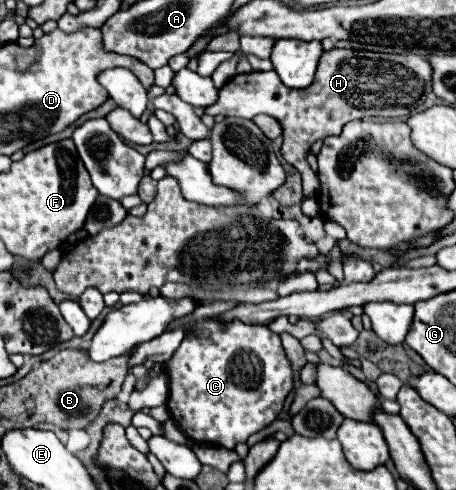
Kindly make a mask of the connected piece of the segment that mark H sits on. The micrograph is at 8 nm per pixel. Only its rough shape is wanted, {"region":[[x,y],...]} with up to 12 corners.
{"region":[[335,48],[315,82],[237,74],[211,116],[269,114],[281,154],[319,180],[311,144],[353,120],[409,118],[431,94],[429,60]]}

